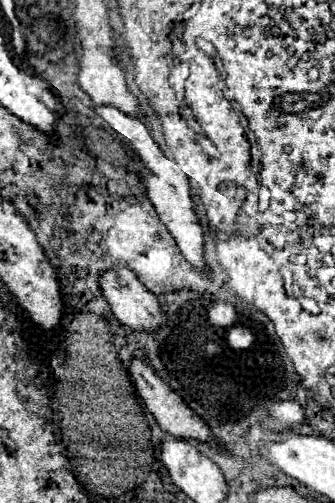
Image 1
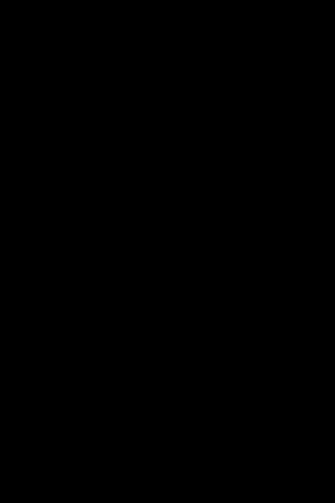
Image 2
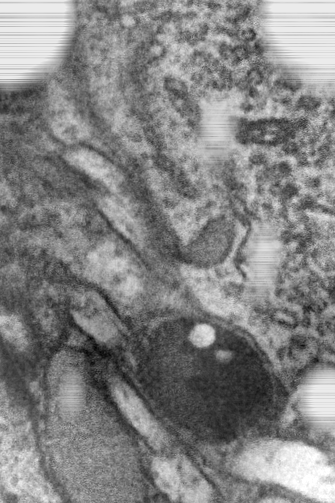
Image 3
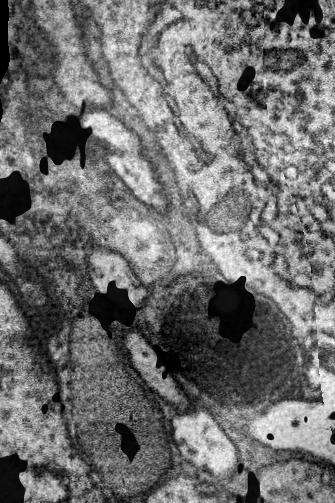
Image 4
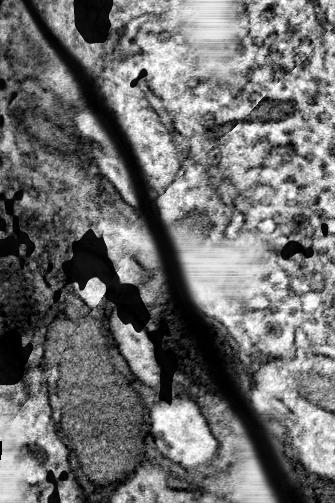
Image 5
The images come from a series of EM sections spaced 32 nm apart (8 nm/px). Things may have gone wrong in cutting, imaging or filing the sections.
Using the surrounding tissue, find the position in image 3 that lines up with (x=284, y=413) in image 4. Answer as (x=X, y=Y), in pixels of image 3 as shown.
(x=258, y=449)

